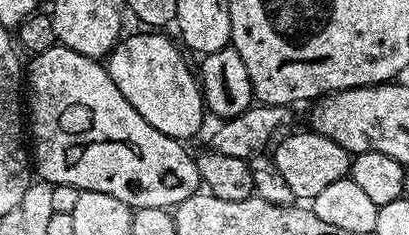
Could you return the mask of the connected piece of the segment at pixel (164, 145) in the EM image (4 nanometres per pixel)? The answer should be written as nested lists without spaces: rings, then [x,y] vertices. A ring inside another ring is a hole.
[[[55,46],[51,50],[43,50],[43,54],[33,56],[30,61],[30,64],[29,61],[27,64],[27,128],[31,133],[31,156],[35,161],[36,175],[38,172],[49,184],[66,184],[69,187],[66,189],[69,190],[111,194],[111,198],[119,198],[119,202],[129,205],[134,210],[138,208],[173,210],[178,204],[199,191],[202,187],[201,175],[197,169],[196,159],[192,155],[189,157],[189,152],[185,149],[188,147],[182,141],[171,138],[167,134],[159,134],[159,130],[155,130],[155,126],[151,126],[151,122],[144,120],[135,110],[135,106],[131,106],[131,102],[127,102],[127,98],[123,98],[123,94],[119,94],[119,86],[115,86],[115,82],[111,82],[109,69],[104,63],[87,58],[83,54],[75,54],[75,50],[60,46]]]

